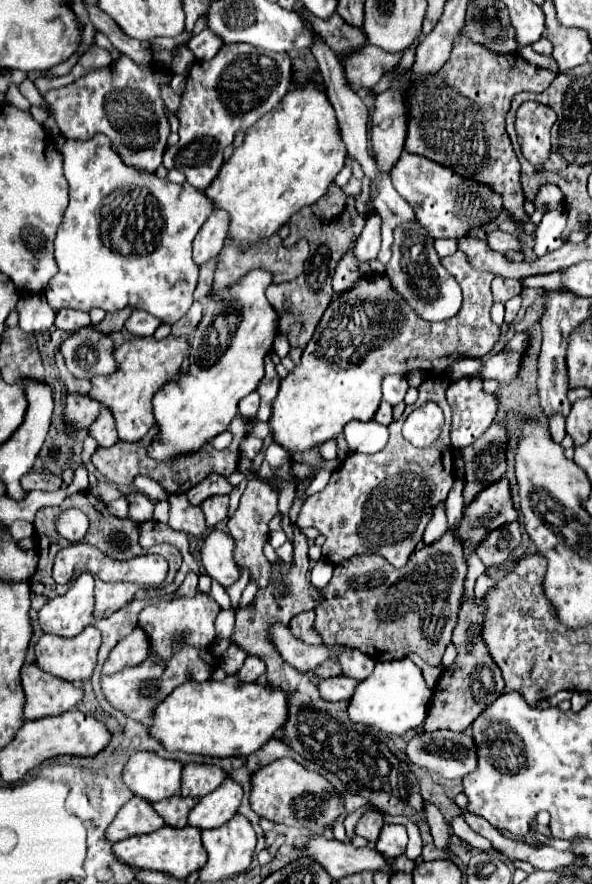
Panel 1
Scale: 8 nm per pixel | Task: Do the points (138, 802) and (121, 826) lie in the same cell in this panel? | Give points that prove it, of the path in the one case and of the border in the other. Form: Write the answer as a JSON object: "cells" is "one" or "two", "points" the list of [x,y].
{"cells":"one","points":[[131,810]]}

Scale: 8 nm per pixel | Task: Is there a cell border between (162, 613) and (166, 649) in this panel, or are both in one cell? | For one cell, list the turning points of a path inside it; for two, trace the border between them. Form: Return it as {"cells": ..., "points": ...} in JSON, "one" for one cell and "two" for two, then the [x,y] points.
{"cells":"one","points":[[158,632]]}

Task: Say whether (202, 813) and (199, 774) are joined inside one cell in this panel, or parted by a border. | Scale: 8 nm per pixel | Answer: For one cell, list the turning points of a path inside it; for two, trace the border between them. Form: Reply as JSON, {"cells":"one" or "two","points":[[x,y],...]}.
{"cells":"two","points":[[199,798],[215,791],[229,778]]}

